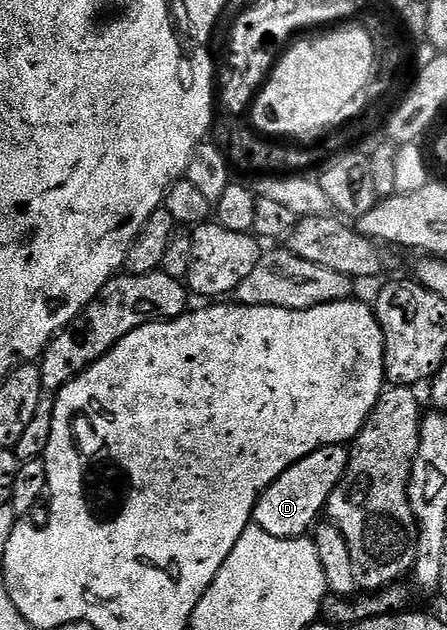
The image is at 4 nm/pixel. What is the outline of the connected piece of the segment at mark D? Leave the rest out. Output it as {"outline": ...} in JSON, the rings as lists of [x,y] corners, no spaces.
{"outline":[[[330,444],[313,450],[313,454],[289,466],[281,478],[274,480],[264,492],[259,493],[253,523],[265,530],[265,534],[273,534],[277,538],[306,537],[324,515],[329,494],[333,494],[341,482],[348,462],[349,451],[344,445]]]}

